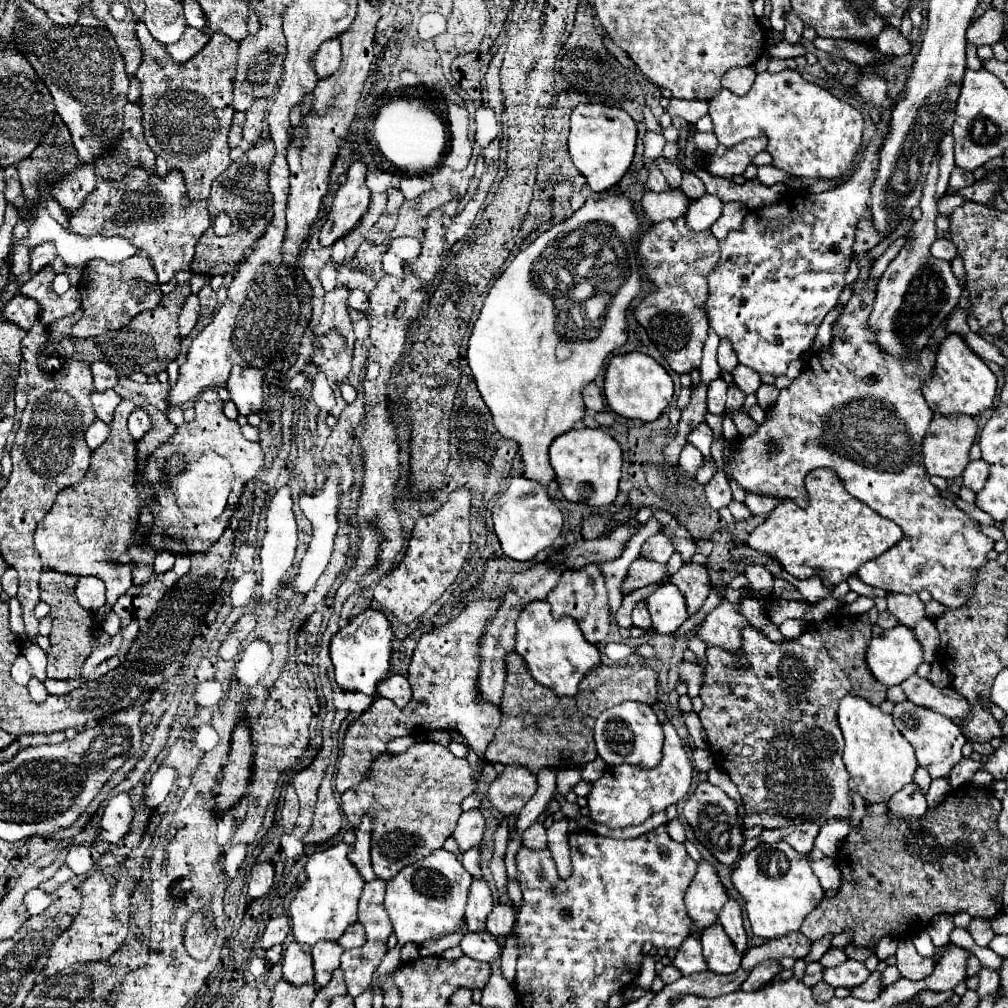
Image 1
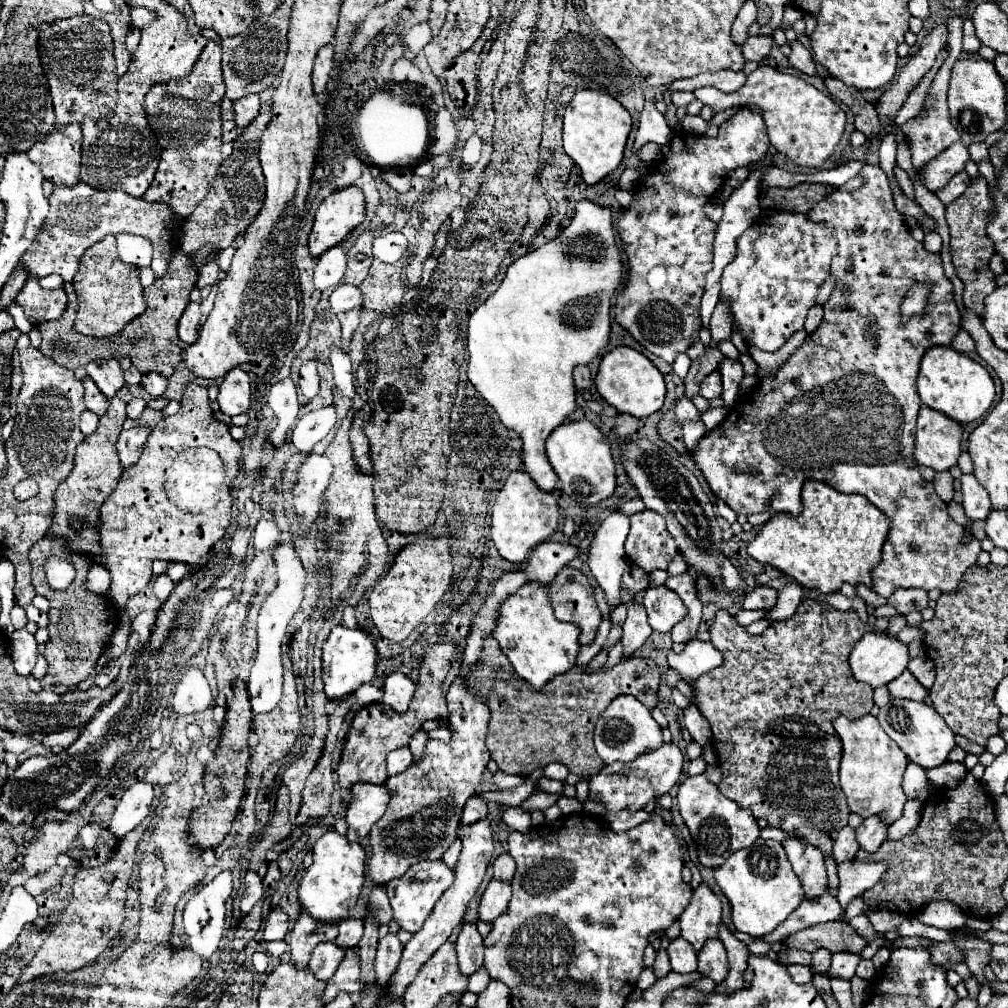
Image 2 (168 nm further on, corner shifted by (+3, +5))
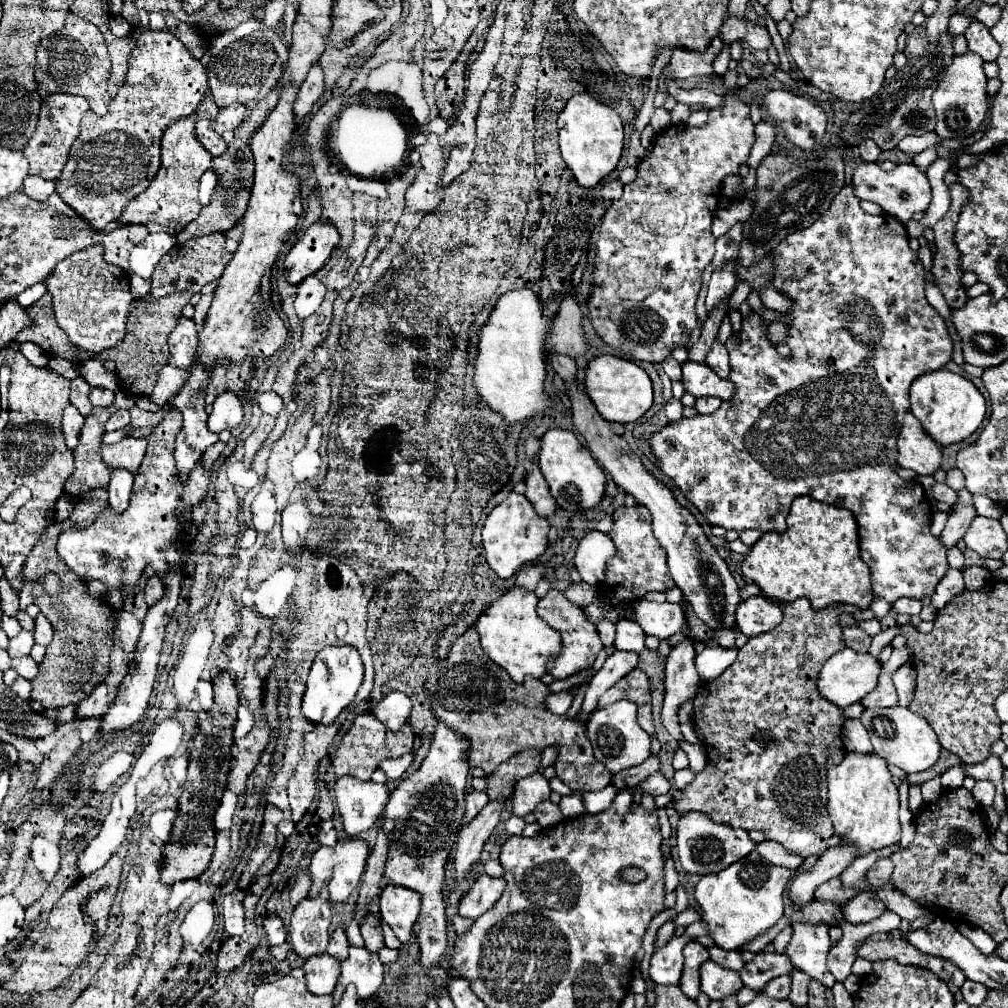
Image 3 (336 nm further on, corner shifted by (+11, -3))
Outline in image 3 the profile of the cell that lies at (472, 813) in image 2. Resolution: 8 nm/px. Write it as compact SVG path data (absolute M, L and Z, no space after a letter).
M477 790L469 792L467 798L465 798L465 804L467 804L467 808L465 808L465 822L471 822L473 816L477 816L487 806L487 802L489 802L489 798L487 798L485 792L477 792Z

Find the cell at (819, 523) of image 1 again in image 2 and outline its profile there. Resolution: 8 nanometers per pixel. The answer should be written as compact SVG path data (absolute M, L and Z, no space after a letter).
M807 480L803 486L803 512L799 516L775 514L761 528L757 538L747 546L747 552L753 560L757 560L761 564L769 564L769 566L781 570L783 574L791 576L803 588L829 594L829 592L837 592L841 588L841 584L845 584L845 582L849 582L853 586L857 586L857 584L871 586L873 584L871 572L881 560L881 546L887 538L887 532L889 532L887 516L879 508L875 508L871 502L867 502L865 496L843 494L823 482Z

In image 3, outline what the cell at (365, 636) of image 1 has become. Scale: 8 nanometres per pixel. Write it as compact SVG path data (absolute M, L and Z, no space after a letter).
M327 646L311 666L307 690L303 696L303 716L315 724L331 724L345 706L349 706L363 682L363 662L353 646Z

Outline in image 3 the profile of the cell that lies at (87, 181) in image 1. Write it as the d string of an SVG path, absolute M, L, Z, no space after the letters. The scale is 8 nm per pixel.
M55 94L51 96L49 102L43 102L41 112L39 112L39 124L33 134L33 138L27 142L23 148L25 158L29 160L29 172L37 174L45 180L57 180L67 158L69 158L69 148L79 136L79 122L83 112L89 110L89 104L83 96L71 96L71 94Z

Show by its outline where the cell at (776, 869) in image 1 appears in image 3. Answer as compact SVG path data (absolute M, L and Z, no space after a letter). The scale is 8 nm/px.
M757 852L747 854L717 874L703 876L695 886L695 898L703 908L701 918L707 922L715 944L725 950L737 950L775 926L783 916L781 894L789 876L791 872L787 868L771 864Z

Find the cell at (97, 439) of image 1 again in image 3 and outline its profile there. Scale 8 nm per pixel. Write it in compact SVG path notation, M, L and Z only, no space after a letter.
M71 404L63 410L63 436L65 436L67 448L73 450L77 446L77 440L79 440L81 428L83 428L83 422L85 422L85 418Z

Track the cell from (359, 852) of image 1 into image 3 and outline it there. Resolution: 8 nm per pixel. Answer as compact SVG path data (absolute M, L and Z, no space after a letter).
M343 776L335 784L335 802L341 812L343 828L349 838L367 832L383 812L389 798L387 784L361 782L353 776Z

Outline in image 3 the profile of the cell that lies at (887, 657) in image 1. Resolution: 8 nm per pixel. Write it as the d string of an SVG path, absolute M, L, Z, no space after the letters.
M845 648L841 652L837 652L835 656L831 656L827 660L827 664L823 666L821 674L819 674L819 680L817 680L817 686L819 686L819 692L835 702L837 706L845 708L849 704L855 704L859 700L863 700L863 696L867 696L867 692L871 692L877 682L879 682L879 674L881 674L883 666L877 658L873 658L869 652L855 652L851 648Z

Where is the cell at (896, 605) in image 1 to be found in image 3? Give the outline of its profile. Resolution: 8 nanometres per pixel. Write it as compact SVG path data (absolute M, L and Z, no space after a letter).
M901 598L901 600L895 600L891 610L897 612L897 614L907 614L907 616L919 616L921 612L921 602L915 600L915 598Z

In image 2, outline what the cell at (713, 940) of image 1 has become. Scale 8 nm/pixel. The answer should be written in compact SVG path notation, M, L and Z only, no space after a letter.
M707 940L703 950L697 954L699 958L699 972L707 978L711 978L715 984L723 982L729 972L729 962L727 962L727 952L721 944L721 940Z

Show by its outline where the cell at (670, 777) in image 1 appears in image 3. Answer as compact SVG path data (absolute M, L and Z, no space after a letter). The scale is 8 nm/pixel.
M655 772L655 774L651 774L647 780L643 780L643 782L641 782L637 788L633 788L633 790L641 790L641 792L647 792L647 794L651 794L651 796L659 796L659 794L667 794L669 788L671 788L669 780L667 780L661 772Z

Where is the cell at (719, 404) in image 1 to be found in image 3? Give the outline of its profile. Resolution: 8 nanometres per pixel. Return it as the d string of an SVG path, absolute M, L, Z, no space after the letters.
M685 362L683 366L683 386L685 392L693 394L695 398L703 396L717 396L721 400L731 400L735 394L735 384L731 380L721 380L707 368L707 364L697 364L697 362Z

